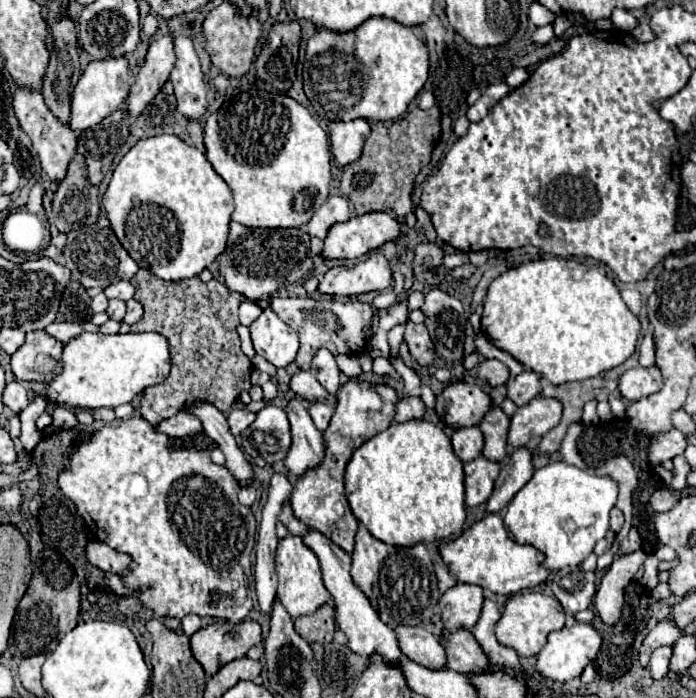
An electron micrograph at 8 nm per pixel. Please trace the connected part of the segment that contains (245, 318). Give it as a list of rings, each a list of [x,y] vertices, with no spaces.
[[[244,300],[244,302],[240,304],[240,322],[242,322],[244,326],[250,326],[250,322],[252,322],[256,316],[260,316],[260,312],[262,312],[262,308],[260,308],[256,302]]]

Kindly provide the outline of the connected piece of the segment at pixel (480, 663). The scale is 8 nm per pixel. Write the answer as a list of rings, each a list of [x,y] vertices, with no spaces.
[[[460,628],[456,632],[444,632],[440,634],[448,668],[460,672],[460,674],[472,674],[478,670],[494,670],[480,650],[480,644],[472,638],[472,632],[468,628]]]

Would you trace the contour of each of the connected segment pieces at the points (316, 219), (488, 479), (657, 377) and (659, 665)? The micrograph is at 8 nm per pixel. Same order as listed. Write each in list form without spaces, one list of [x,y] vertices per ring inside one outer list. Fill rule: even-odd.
[[[330,196],[322,208],[310,218],[308,222],[308,234],[316,236],[320,240],[326,238],[328,230],[338,224],[338,222],[346,222],[350,218],[350,206],[348,200],[344,196]]]
[[[484,456],[464,464],[464,486],[466,486],[464,502],[468,506],[484,504],[490,498],[500,468],[502,468],[500,462],[488,462]]]
[[[638,366],[638,368],[626,370],[618,384],[622,398],[626,398],[630,402],[650,396],[650,394],[658,392],[660,388],[662,388],[662,374],[656,366],[650,366],[650,368]]]
[[[662,646],[662,648],[656,648],[650,656],[650,664],[648,664],[648,670],[652,674],[654,680],[660,680],[666,676],[668,672],[668,662],[670,662],[670,654],[672,654],[672,648],[670,646]]]

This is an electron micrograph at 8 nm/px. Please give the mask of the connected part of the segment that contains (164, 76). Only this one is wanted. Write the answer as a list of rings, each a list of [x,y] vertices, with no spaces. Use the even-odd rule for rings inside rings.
[[[172,36],[152,40],[146,54],[146,62],[130,88],[128,100],[124,102],[128,116],[138,116],[150,104],[150,100],[160,92],[160,88],[168,80],[174,64],[176,54],[172,50]]]

